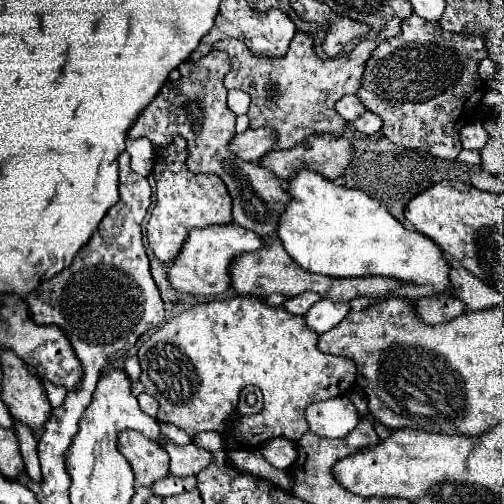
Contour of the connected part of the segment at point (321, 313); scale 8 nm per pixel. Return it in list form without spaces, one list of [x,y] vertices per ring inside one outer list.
[[[323,298],[315,304],[315,308],[311,308],[305,314],[305,320],[311,330],[315,330],[317,334],[323,334],[323,332],[335,328],[349,314],[349,310],[351,308],[345,302],[331,302],[331,300]]]

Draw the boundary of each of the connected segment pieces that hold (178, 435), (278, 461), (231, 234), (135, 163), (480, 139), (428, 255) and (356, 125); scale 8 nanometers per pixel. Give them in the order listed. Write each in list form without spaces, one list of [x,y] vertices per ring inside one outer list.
[[[161,422],[161,432],[165,434],[165,436],[169,436],[175,444],[179,444],[179,446],[183,446],[183,444],[189,444],[191,442],[191,438],[189,438],[189,434],[187,432],[183,432],[179,426],[175,426],[175,424],[167,424],[167,422]]]
[[[275,438],[275,440],[269,440],[261,448],[261,454],[265,456],[265,460],[271,466],[275,466],[279,470],[285,470],[285,468],[289,468],[295,462],[295,458],[297,458],[297,446],[291,440]]]
[[[213,224],[205,228],[193,228],[179,250],[179,256],[167,266],[167,280],[175,290],[187,292],[187,294],[221,294],[229,290],[229,274],[227,268],[233,260],[233,256],[241,252],[255,252],[263,246],[263,238],[259,238],[255,232],[241,228],[239,224]]]
[[[127,138],[127,152],[131,154],[131,168],[137,174],[147,176],[153,170],[155,148],[147,138],[137,138],[137,140]]]
[[[467,124],[461,132],[459,132],[461,144],[465,150],[481,150],[487,144],[487,132],[481,124]]]
[[[299,170],[293,180],[289,180],[291,202],[279,222],[279,240],[283,242],[287,254],[305,270],[327,274],[335,278],[355,278],[355,276],[387,276],[399,282],[411,282],[413,286],[433,286],[435,292],[451,290],[451,266],[443,256],[443,250],[427,236],[407,230],[399,220],[395,220],[383,204],[373,200],[361,190],[351,190],[325,180],[317,172]]]
[[[365,112],[361,118],[349,124],[349,130],[359,130],[367,136],[381,132],[381,128],[383,128],[383,120],[379,120],[379,116],[375,116],[373,112]]]

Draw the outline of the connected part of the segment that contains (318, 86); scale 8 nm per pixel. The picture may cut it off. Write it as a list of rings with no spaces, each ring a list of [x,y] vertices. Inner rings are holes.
[[[393,18],[387,28],[377,36],[377,40],[361,40],[355,50],[341,58],[319,58],[311,50],[311,36],[297,32],[287,54],[279,60],[253,56],[247,46],[237,38],[225,38],[213,44],[215,50],[229,54],[231,70],[225,76],[225,88],[237,88],[251,96],[249,106],[249,128],[273,128],[277,136],[277,148],[293,148],[299,140],[311,134],[329,132],[333,136],[343,136],[345,120],[335,112],[335,102],[345,94],[357,94],[361,88],[361,78],[365,62],[369,60],[375,46],[389,40],[401,32],[401,20]]]

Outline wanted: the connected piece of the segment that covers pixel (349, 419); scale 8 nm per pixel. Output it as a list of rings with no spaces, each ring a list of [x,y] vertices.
[[[347,396],[309,404],[305,418],[309,424],[309,432],[323,438],[343,438],[361,420],[357,408]]]

